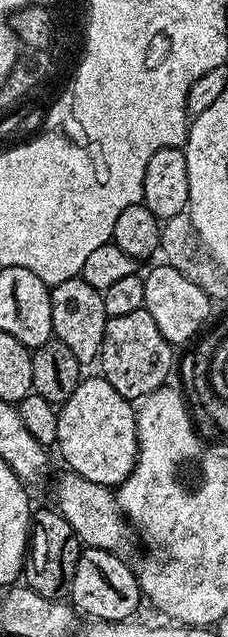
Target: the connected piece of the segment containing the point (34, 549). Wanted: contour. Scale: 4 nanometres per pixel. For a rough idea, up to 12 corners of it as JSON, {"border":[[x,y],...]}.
{"border":[[33,509],[23,581],[67,599],[80,537],[57,509]]}

